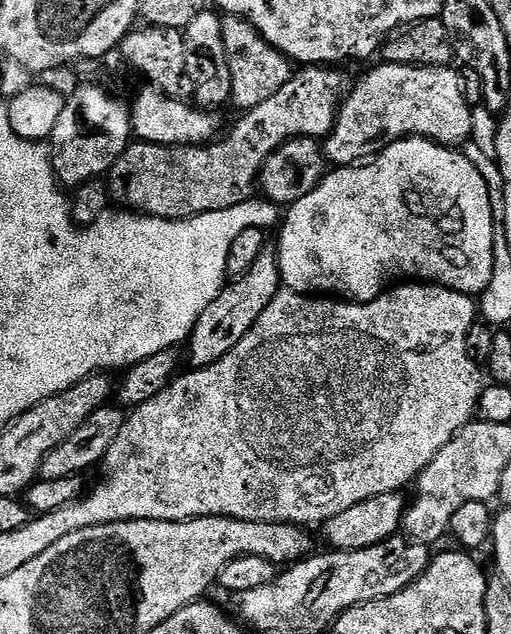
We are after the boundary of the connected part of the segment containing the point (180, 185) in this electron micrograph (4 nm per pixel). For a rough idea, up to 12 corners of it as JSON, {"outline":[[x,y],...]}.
{"outline":[[302,66],[208,144],[131,143],[110,195],[187,220],[253,200],[292,138],[325,138],[348,91]]}

